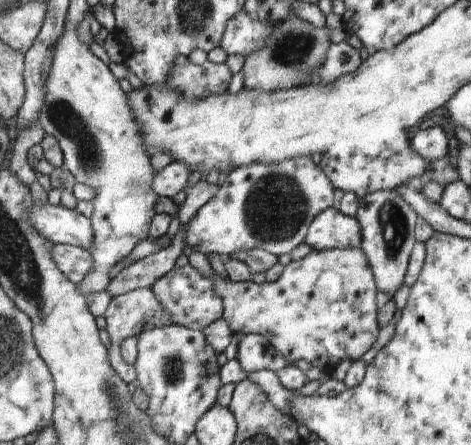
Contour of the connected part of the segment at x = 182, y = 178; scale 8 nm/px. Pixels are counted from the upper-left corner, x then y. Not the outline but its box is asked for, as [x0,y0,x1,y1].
[153,160,191,199]

